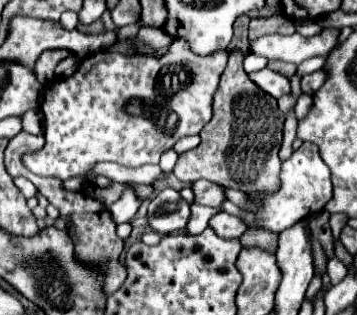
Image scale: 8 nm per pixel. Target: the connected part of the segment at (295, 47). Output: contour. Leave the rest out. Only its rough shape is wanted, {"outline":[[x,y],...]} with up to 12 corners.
{"outline":[[338,29],[318,35],[264,35],[250,51],[300,65],[328,55]]}

